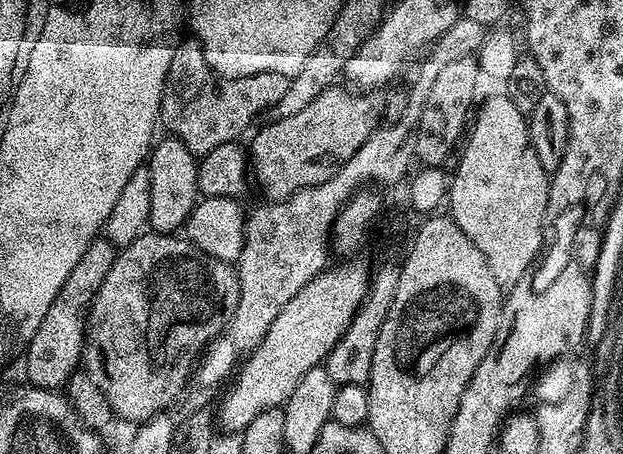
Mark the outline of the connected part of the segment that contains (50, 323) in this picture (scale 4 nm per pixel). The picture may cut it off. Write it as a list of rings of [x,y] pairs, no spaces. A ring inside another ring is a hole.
[[[98,237],[86,245],[86,253],[82,253],[82,258],[78,260],[78,265],[74,265],[70,277],[66,277],[66,285],[58,289],[54,305],[46,309],[42,325],[38,325],[34,337],[23,352],[24,371],[28,374],[27,382],[31,386],[63,388],[69,377],[81,366],[86,350],[86,316],[98,289],[102,289],[102,281],[106,281],[106,273],[110,273],[117,254],[117,247],[106,237]]]

